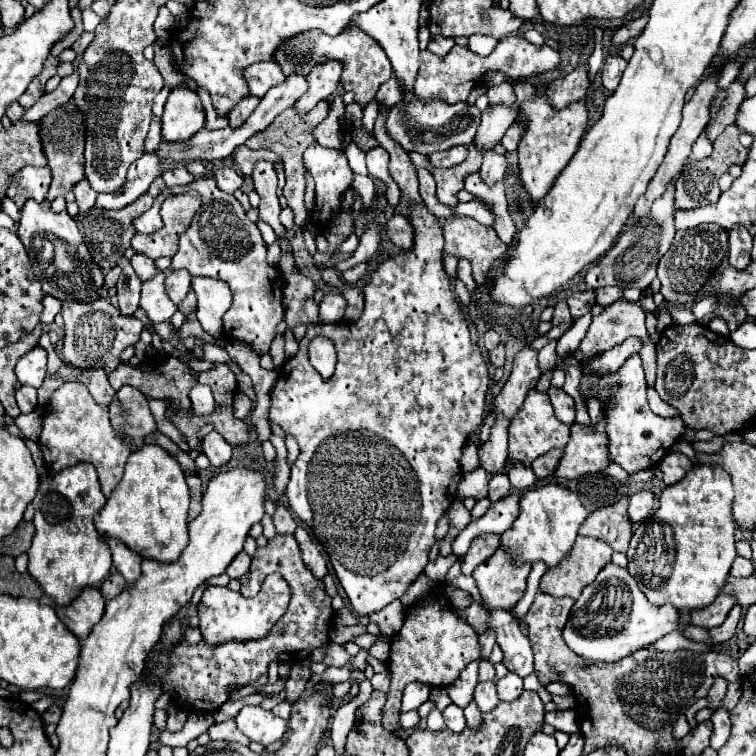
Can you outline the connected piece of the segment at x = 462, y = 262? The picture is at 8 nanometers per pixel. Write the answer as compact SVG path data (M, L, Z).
M459 258L459 264L457 264L457 278L461 278L461 280L467 284L469 292L475 290L477 284L475 284L475 280L473 280L473 276L471 276L471 264L469 264L469 260Z

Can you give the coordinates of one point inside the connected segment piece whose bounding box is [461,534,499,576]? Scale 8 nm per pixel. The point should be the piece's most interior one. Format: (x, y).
(484, 547)

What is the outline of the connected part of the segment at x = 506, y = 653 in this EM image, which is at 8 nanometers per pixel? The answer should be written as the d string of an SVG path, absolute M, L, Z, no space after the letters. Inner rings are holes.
M491 612L489 626L497 632L497 644L503 650L503 664L507 670L519 674L521 678L535 674L531 642L523 636L511 612Z

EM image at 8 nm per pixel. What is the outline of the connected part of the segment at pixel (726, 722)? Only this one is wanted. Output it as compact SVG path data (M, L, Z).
M717 708L713 718L713 734L711 734L711 742L709 746L713 750L719 750L727 740L729 740L729 734L731 734L731 720L729 720L729 712L723 710L723 708Z

